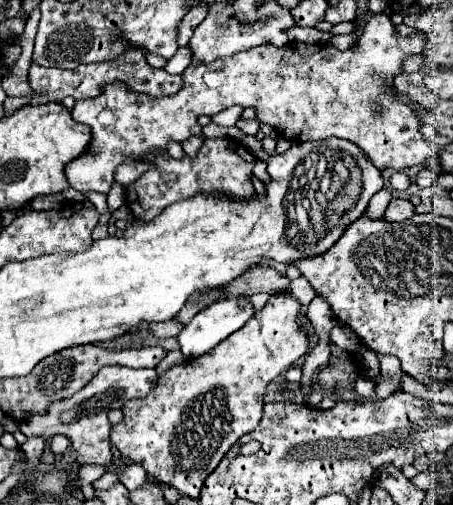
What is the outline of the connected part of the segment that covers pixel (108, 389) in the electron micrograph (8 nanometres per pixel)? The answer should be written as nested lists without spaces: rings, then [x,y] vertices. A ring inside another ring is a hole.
[[[106,366],[102,368],[82,392],[76,392],[72,398],[60,400],[58,404],[50,404],[50,412],[46,416],[30,416],[30,420],[24,420],[20,424],[20,432],[24,436],[40,436],[44,440],[62,434],[70,440],[70,446],[76,452],[76,462],[78,464],[108,464],[112,462],[112,442],[110,442],[110,428],[112,424],[108,422],[108,410],[112,408],[122,408],[122,404],[130,398],[142,398],[146,396],[156,378],[142,378],[138,374],[144,374],[144,370],[134,370],[134,368],[120,368],[118,378],[116,378],[116,368]]]

